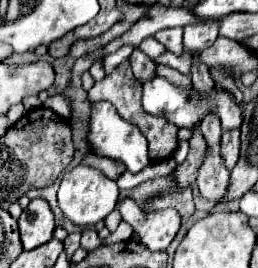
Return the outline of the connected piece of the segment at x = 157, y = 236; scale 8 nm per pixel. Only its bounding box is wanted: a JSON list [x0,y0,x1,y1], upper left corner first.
[117,198,181,250]

